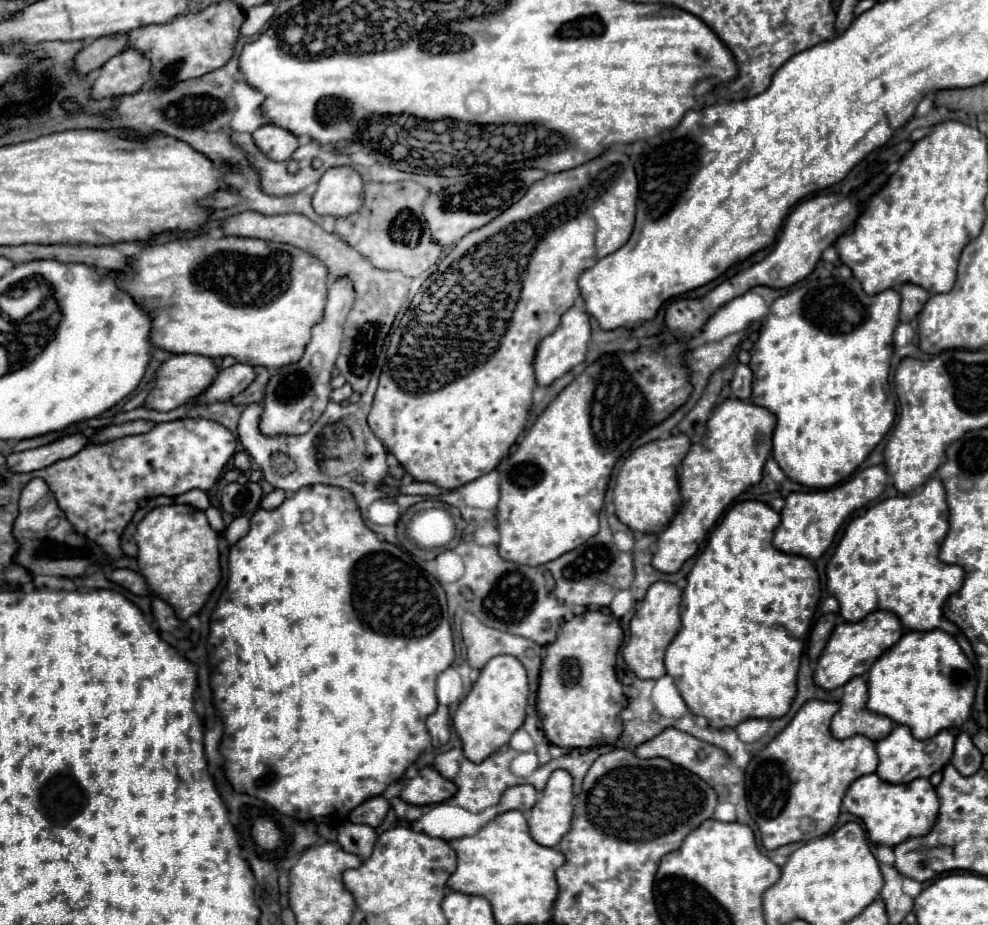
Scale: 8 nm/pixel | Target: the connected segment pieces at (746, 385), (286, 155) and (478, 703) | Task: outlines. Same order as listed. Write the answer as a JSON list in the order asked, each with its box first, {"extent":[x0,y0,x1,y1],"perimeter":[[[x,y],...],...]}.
[{"extent":[730,363,752,401],"perimeter":[[[738,363],[736,369],[734,369],[734,377],[730,381],[734,397],[738,397],[742,401],[750,399],[750,385],[752,385],[752,371],[750,371],[750,367]]]},{"extent":[252,123,300,161],"perimeter":[[[274,123],[262,125],[260,129],[256,129],[252,133],[256,145],[274,161],[284,161],[290,159],[292,153],[300,147],[298,137],[294,133],[290,133],[288,129],[282,129]]]},{"extent":[454,655,528,763],"perimeter":[[[498,655],[488,661],[480,671],[478,681],[466,699],[460,701],[458,711],[454,713],[454,729],[462,739],[464,757],[482,763],[486,757],[496,753],[500,747],[508,745],[512,733],[522,727],[526,717],[526,699],[528,699],[528,679],[526,669],[516,657]]]}]

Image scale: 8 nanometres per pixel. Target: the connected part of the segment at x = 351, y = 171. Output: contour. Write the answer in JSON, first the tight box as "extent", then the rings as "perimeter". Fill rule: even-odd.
{"extent":[312,167,362,217],"perimeter":[[[354,167],[328,169],[312,197],[312,207],[320,215],[346,217],[362,205],[362,177]]]}

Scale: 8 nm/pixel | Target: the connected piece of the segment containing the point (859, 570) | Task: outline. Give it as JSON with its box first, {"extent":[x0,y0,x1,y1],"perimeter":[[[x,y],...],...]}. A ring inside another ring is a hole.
{"extent":[826,479,964,635],"perimeter":[[[928,479],[928,481],[926,481],[926,485],[924,485],[922,489],[918,489],[916,493],[910,493],[910,495],[898,495],[898,497],[892,497],[892,499],[886,499],[886,501],[880,501],[880,503],[872,505],[870,509],[866,509],[866,513],[864,513],[864,515],[854,517],[854,519],[848,523],[848,527],[846,527],[846,531],[844,531],[842,541],[838,543],[838,547],[836,547],[834,555],[832,555],[832,559],[830,559],[830,561],[828,561],[828,565],[826,565],[828,593],[830,593],[832,597],[836,597],[836,599],[838,599],[842,619],[844,619],[844,621],[860,621],[862,617],[866,617],[866,615],[868,615],[868,613],[872,613],[872,611],[890,611],[890,613],[894,613],[894,615],[902,621],[902,625],[904,625],[908,631],[914,631],[914,629],[922,629],[922,631],[928,631],[928,629],[942,629],[944,633],[958,635],[958,633],[960,633],[960,629],[944,617],[942,607],[944,607],[946,599],[948,599],[952,593],[960,591],[962,581],[964,581],[964,569],[962,569],[960,565],[946,565],[946,563],[942,563],[942,561],[938,559],[940,545],[942,545],[944,537],[946,537],[946,531],[948,531],[948,507],[946,507],[946,493],[944,493],[944,487],[942,487],[942,483],[940,483],[938,479]]]}

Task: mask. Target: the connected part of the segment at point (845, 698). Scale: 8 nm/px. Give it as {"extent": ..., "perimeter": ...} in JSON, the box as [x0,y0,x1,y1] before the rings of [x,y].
{"extent":[830,677,894,741],"perimeter":[[[854,677],[844,685],[844,695],[838,701],[840,711],[834,715],[830,733],[836,739],[848,739],[854,735],[864,735],[872,741],[880,741],[894,727],[892,719],[884,715],[870,713],[866,709],[866,681],[862,677]]]}

